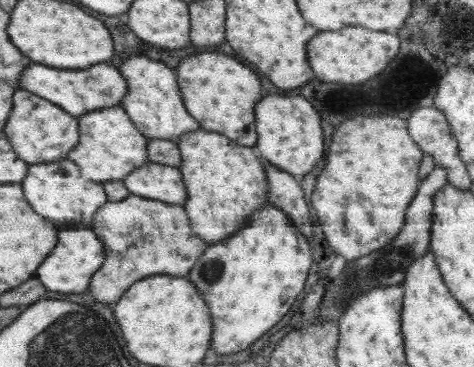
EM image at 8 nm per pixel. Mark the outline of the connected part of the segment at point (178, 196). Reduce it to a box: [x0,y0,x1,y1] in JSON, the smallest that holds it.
[123,160,188,206]

